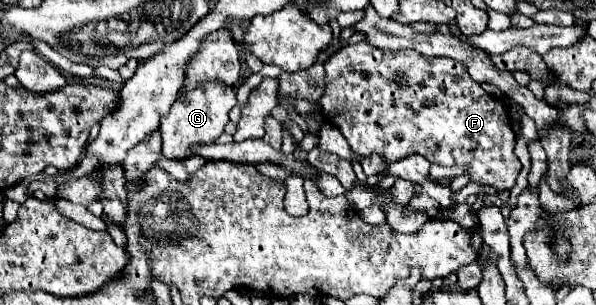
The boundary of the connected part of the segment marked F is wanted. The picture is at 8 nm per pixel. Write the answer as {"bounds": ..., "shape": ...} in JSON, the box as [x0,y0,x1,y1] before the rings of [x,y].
{"bounds":[321,41,521,191],"shape":[[[361,41],[337,51],[325,63],[325,71],[327,87],[321,97],[323,113],[327,121],[343,133],[355,153],[371,155],[377,151],[387,163],[399,161],[411,153],[421,153],[435,165],[467,165],[469,177],[475,183],[483,183],[499,191],[515,185],[521,163],[515,155],[517,135],[511,129],[509,111],[505,121],[505,103],[485,93],[483,87],[469,77],[463,63],[455,63],[445,57],[425,57],[413,49],[383,51]]]}

